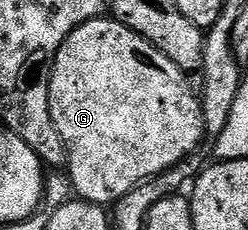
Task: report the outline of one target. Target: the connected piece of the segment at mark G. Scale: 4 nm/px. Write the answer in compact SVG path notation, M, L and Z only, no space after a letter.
M101 16L74 28L70 36L62 44L62 48L52 59L52 72L48 76L48 107L50 116L54 120L54 128L58 128L58 136L62 136L62 144L66 148L66 177L72 183L72 189L77 199L85 202L96 202L98 205L107 207L114 204L126 192L130 192L138 184L142 184L148 178L154 178L164 170L169 170L174 164L183 162L191 154L201 149L200 141L205 141L204 117L197 91L192 91L192 86L184 71L180 70L174 63L162 53L154 44L147 42L138 32L126 28L126 24L116 21L111 16Z

